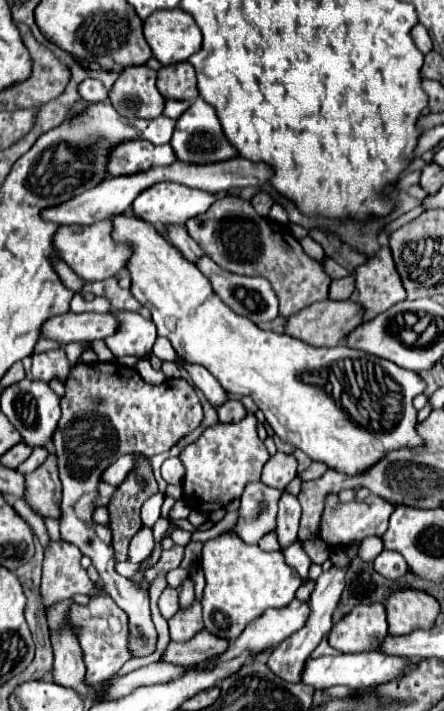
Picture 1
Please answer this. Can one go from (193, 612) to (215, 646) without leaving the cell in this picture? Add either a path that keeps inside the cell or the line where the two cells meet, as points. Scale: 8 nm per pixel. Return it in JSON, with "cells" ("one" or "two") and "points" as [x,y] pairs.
{"cells":"two","points":[[171,639],[176,642],[185,642],[191,640],[198,632],[205,629]]}

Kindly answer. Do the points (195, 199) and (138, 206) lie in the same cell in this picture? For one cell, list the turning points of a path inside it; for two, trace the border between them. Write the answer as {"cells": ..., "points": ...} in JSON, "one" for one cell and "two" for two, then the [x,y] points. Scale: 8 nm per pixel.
{"cells":"one","points":[[156,202]]}

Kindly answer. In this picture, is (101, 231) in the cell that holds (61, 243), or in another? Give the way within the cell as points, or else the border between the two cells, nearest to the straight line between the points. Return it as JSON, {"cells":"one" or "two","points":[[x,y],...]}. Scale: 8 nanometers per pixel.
{"cells":"one","points":[[81,238]]}

